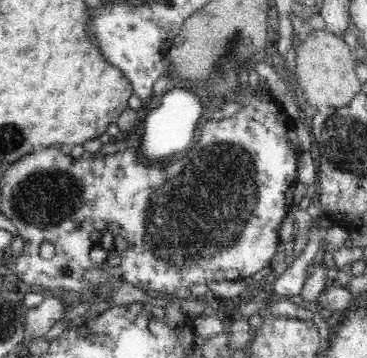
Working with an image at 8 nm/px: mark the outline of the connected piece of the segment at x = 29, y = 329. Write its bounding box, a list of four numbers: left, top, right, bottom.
[22,298,65,341]

